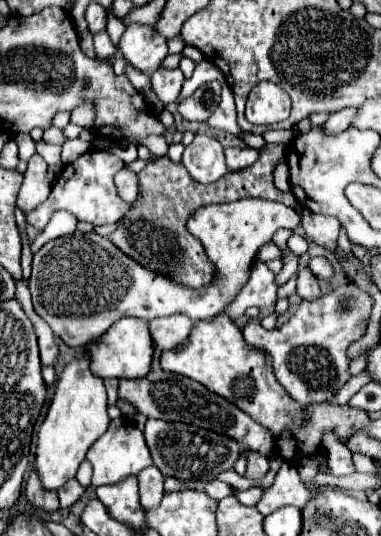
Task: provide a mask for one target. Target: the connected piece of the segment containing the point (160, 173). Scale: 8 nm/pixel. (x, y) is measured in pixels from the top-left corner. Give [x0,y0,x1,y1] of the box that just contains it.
[109,144,299,288]

